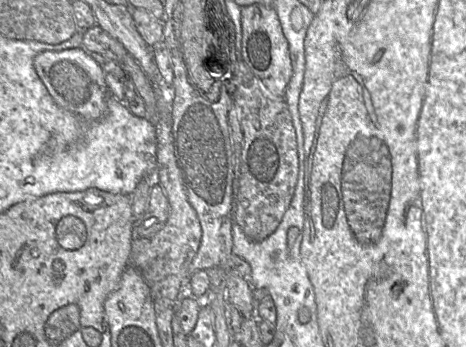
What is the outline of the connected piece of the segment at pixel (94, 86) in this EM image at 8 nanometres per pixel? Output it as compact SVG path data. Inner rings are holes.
M81 46L62 51L43 51L34 57L33 65L55 103L88 121L102 118L107 111L106 99L111 95L101 65Z

